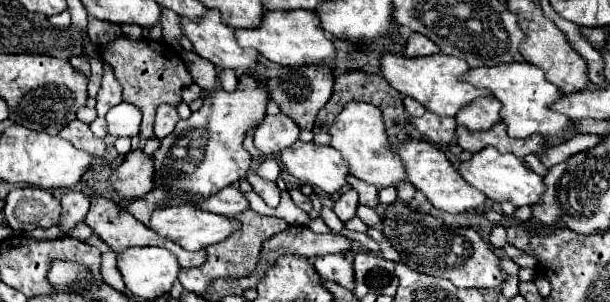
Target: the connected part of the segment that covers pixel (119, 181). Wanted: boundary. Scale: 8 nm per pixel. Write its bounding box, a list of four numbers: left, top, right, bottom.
[110,149,152,197]

